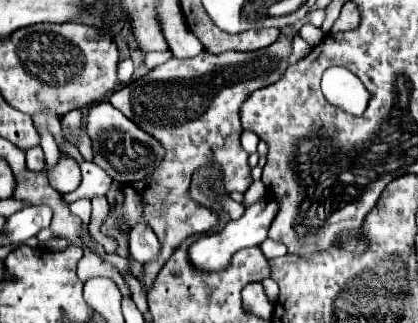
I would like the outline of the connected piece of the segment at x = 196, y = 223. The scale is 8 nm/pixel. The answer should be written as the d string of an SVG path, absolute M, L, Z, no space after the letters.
M283 28L279 40L261 50L229 50L221 54L209 54L203 50L203 54L189 60L171 58L163 66L151 70L145 78L139 78L111 94L109 102L129 120L137 122L141 130L153 134L167 150L163 162L143 190L135 190L135 184L123 188L123 220L129 226L139 222L149 224L161 242L157 262L143 266L143 276L139 278L145 292L151 290L161 266L187 236L209 232L217 224L217 214L199 206L189 196L193 172L201 166L219 166L227 192L245 192L251 186L251 168L247 164L249 156L239 144L239 136L243 132L239 108L251 92L285 76L291 56L291 36L291 28Z

